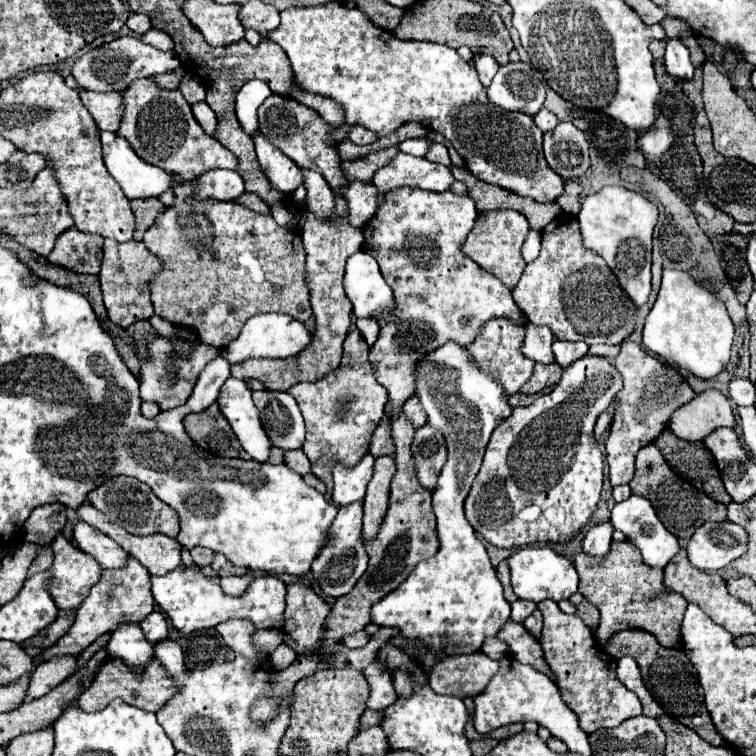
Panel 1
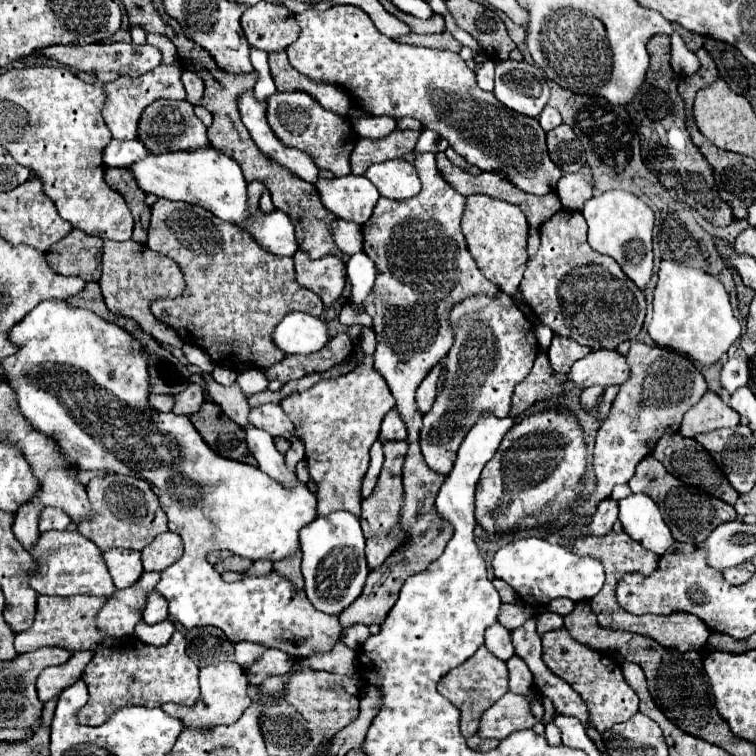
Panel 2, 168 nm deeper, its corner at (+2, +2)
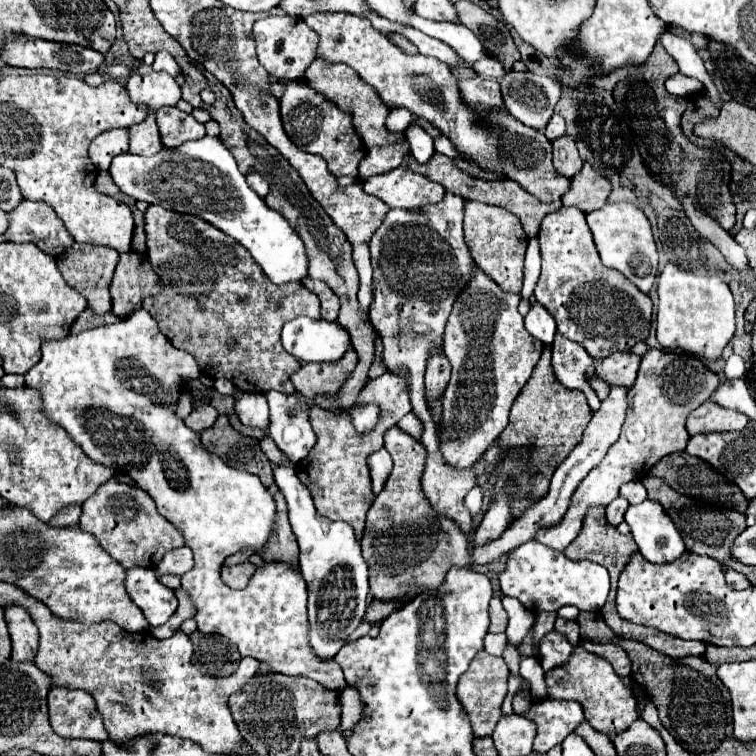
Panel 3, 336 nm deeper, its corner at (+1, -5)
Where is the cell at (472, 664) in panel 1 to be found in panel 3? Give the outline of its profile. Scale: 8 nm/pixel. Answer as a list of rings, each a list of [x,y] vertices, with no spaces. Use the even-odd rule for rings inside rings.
[[[479,651],[475,655],[475,659],[471,661],[469,669],[461,675],[459,683],[457,683],[457,699],[463,705],[469,721],[471,721],[471,729],[475,737],[485,737],[491,735],[499,717],[501,717],[501,703],[507,695],[507,679],[509,679],[509,669],[507,663],[501,657],[493,657],[487,651]]]

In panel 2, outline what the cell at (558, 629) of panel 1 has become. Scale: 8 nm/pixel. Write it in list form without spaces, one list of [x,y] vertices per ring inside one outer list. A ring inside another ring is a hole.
[[[566,628],[546,632],[542,636],[542,644],[544,644],[542,654],[544,664],[582,696],[582,700],[588,704],[592,726],[598,732],[606,732],[614,724],[626,722],[638,712],[638,694],[626,684],[616,658],[576,642],[570,636],[570,632],[566,632]]]

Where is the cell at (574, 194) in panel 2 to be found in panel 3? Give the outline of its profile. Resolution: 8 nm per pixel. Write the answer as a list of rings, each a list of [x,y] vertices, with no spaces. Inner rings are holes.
[[[583,163],[581,173],[571,177],[571,189],[563,195],[561,201],[565,207],[577,207],[583,213],[591,213],[605,205],[609,191],[609,181],[603,175],[595,173],[589,163]]]

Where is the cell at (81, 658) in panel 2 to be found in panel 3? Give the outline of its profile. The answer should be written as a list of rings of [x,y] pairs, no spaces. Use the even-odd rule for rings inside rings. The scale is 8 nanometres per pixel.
[[[51,687],[49,689],[49,719],[51,727],[61,737],[73,739],[109,739],[107,731],[101,723],[101,715],[89,715],[95,709],[95,701],[91,695],[79,689],[67,687]]]

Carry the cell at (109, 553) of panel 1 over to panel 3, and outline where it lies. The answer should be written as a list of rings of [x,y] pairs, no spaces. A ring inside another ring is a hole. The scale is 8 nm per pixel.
[[[139,565],[125,569],[125,589],[151,627],[167,623],[167,619],[177,611],[175,593],[159,583],[153,569]]]

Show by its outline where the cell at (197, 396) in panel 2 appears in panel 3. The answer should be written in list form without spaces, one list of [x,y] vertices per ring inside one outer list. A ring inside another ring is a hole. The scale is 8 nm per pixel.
[[[199,403],[197,409],[193,409],[189,413],[189,417],[185,419],[185,425],[189,425],[189,429],[193,429],[195,433],[199,433],[199,431],[211,427],[215,423],[215,419],[217,419],[215,407],[211,407],[209,403]]]

